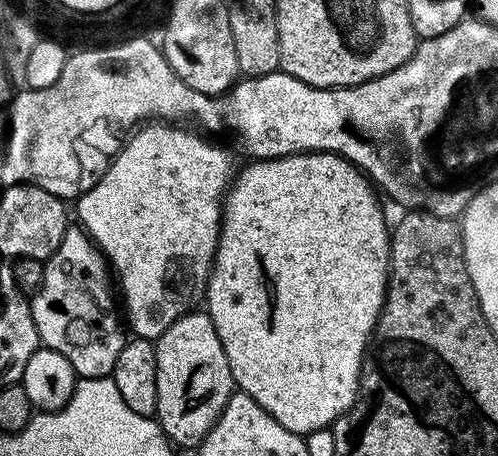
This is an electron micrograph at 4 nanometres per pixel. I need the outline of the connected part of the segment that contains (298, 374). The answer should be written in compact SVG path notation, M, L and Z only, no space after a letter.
M293 153L289 157L271 157L268 159L257 159L249 165L245 170L238 172L234 176L223 202L223 212L221 215L221 234L217 240L217 250L213 256L213 269L209 272L209 282L205 288L203 298L204 308L207 310L211 323L215 327L215 331L219 335L219 343L223 343L223 351L227 355L227 363L231 367L231 375L233 376L234 386L240 392L247 394L251 399L255 399L255 403L259 403L259 407L263 407L274 419L283 427L287 427L287 431L308 435L316 429L324 429L332 426L338 417L343 416L350 407L357 402L357 388L361 382L361 364L365 358L366 352L371 344L373 330L377 327L377 320L381 314L381 309L385 306L385 289L389 286L389 243L391 240L390 222L385 222L385 213L381 210L381 205L377 202L379 193L371 184L368 177L353 165L346 161L337 153Z

